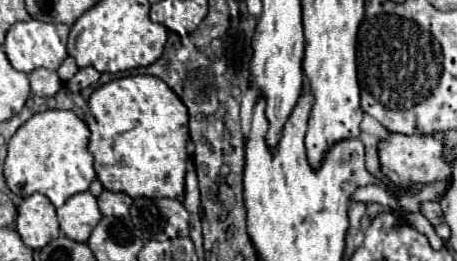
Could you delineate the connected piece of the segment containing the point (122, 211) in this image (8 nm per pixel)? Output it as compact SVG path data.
M102 191L98 197L98 207L102 215L112 215L112 217L122 217L128 213L132 205L132 199L124 193L112 193L112 191Z

